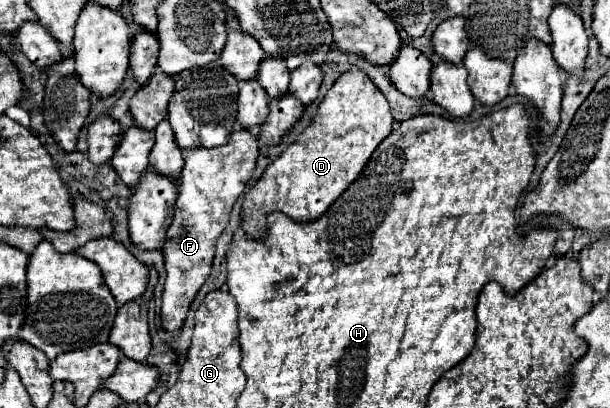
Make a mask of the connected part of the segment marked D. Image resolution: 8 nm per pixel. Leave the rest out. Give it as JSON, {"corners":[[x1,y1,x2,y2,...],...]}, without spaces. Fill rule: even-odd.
{"corners":[[351,67,349,71,341,73,333,87,327,91,323,101,317,107,317,115,311,119,311,123,299,133,297,141,287,145,283,153,269,163,269,167,263,171,263,175,255,181,255,185,249,189,243,201,243,229,249,237,259,239,265,229,265,217,273,211,283,211,285,215,293,217,295,221,313,221,317,219,329,205,341,195,345,187,357,177,357,173,363,171,365,163,369,161,371,153,377,149,377,145,393,131,393,115,389,101,385,95,373,85,373,81,367,77,365,71,359,67]]}

